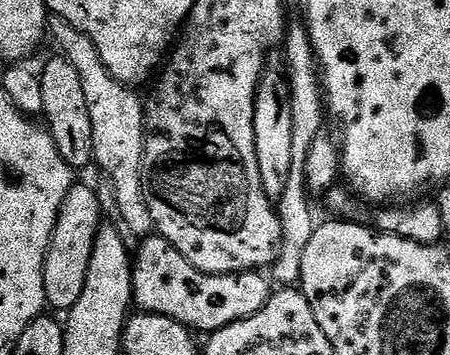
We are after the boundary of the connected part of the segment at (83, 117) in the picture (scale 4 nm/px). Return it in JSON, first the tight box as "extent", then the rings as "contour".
{"extent":[39,56,94,172],"contour":[[[63,56],[56,57],[39,70],[43,88],[43,122],[55,140],[59,156],[67,160],[72,170],[81,172],[94,165],[91,112],[87,112],[87,100],[83,93],[83,84],[79,80],[79,72],[75,72],[75,64],[71,64]]]}

